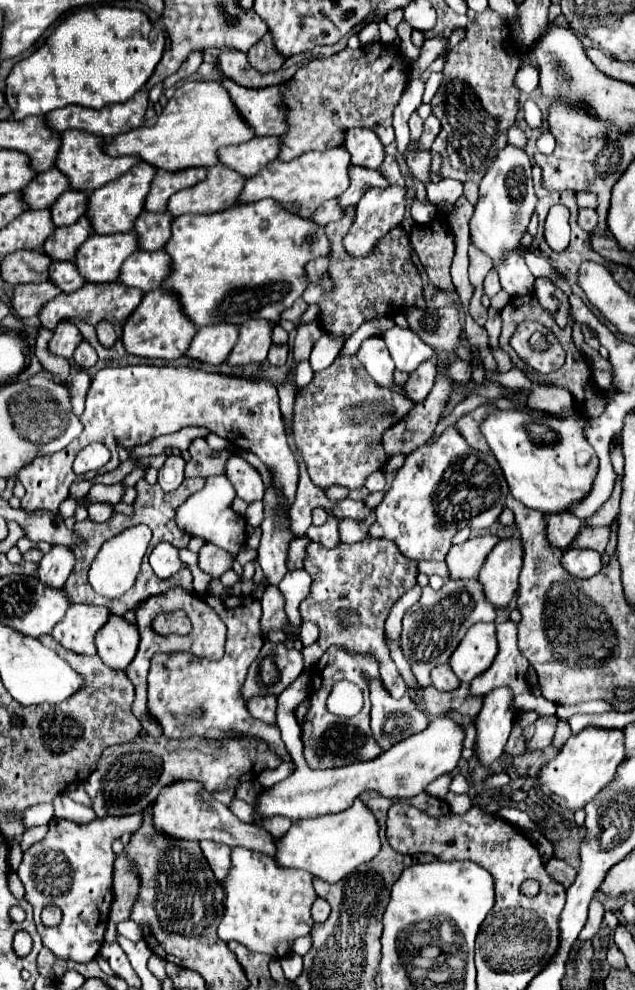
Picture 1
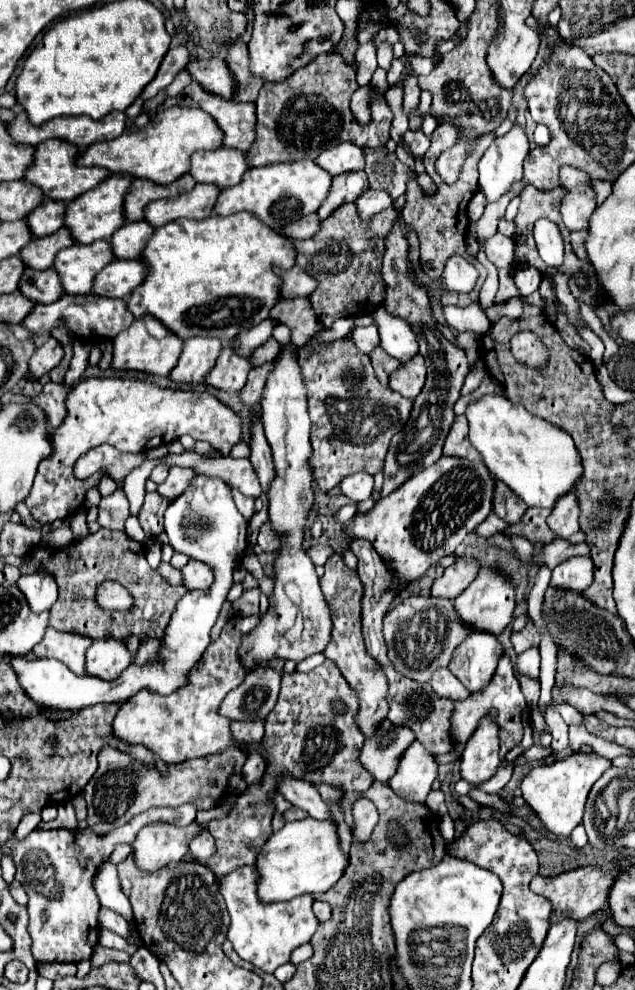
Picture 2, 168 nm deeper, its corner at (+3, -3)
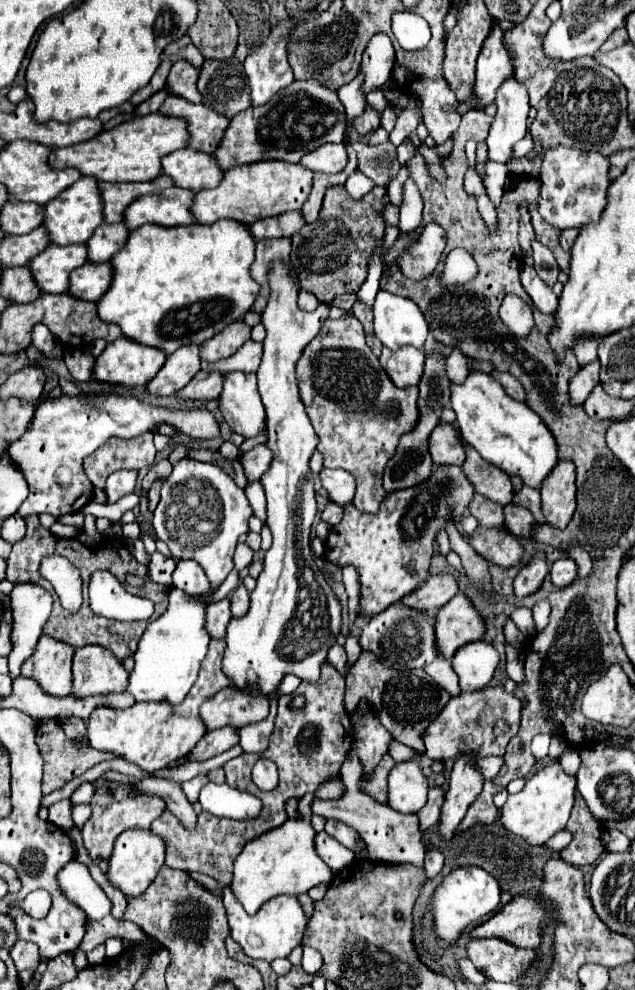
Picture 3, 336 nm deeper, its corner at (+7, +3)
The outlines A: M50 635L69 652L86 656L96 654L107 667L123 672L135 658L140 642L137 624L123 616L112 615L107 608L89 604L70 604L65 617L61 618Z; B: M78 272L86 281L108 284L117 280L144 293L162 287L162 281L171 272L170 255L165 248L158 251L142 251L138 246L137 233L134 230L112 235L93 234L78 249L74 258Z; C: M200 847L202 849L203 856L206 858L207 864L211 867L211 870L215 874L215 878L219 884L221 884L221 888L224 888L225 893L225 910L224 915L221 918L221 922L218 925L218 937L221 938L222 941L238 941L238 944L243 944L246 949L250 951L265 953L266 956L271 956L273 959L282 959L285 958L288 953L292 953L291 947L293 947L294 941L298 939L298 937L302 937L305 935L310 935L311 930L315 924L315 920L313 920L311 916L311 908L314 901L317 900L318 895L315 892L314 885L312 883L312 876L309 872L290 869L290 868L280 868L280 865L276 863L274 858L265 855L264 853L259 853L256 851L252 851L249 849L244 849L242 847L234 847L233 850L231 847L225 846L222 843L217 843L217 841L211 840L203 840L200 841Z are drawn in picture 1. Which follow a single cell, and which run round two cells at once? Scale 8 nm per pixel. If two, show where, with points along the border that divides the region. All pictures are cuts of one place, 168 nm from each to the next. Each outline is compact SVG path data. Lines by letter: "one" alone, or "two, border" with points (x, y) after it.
A: two, border (111, 614), (96, 631), (94, 637), (96, 653)
B: two, border (140, 250), (136, 250), (122, 264), (118, 275), (119, 279)
C: two, border (232, 850), (230, 854), (231, 865), (223, 882), (224, 887)

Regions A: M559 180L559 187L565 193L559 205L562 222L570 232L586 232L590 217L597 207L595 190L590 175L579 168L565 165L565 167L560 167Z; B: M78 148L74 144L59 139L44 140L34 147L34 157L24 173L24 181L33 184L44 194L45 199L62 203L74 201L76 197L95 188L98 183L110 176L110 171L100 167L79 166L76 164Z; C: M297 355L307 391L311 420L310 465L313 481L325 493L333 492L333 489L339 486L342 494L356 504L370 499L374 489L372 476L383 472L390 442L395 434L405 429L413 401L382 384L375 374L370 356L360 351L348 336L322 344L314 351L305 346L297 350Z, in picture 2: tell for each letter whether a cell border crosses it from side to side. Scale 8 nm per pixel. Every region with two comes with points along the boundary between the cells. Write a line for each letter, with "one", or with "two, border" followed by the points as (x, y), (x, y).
A: one
B: one
C: two, border (371, 476), (365, 471), (357, 471), (347, 475), (339, 485)

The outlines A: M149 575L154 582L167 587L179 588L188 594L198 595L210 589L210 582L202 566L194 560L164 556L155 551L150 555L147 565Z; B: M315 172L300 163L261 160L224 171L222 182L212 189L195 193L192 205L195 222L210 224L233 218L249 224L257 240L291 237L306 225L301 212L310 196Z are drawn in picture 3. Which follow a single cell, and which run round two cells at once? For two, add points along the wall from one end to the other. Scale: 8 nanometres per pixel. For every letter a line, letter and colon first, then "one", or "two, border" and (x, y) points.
A: two, border (177, 558), (171, 573), (173, 585)
B: two, border (300, 210), (289, 210), (276, 216), (263, 217), (249, 224)

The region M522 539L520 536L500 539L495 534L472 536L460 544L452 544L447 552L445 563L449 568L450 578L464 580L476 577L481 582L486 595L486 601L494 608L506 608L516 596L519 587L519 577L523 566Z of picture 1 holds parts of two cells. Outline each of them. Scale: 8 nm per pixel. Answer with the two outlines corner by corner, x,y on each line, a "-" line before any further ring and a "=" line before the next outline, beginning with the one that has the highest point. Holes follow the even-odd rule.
481,534
480,536
471,535
470,539
460,544
452,544
445,558
450,578
455,580
478,578
487,555
499,541
498,535
=
520,536
500,539
495,544
493,550
487,555
487,560
479,571
478,581
481,582
482,588
486,595
486,601
494,605
494,608
506,608
516,596
519,587
519,577
523,566
522,539

